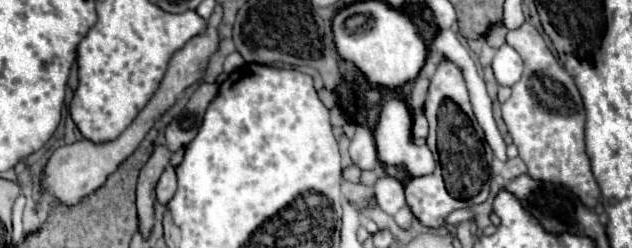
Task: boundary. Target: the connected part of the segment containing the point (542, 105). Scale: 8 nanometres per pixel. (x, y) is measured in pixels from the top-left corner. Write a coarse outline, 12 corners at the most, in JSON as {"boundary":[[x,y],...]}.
{"boundary":[[532,24],[502,120],[534,180],[586,206],[600,188],[572,76]]}

